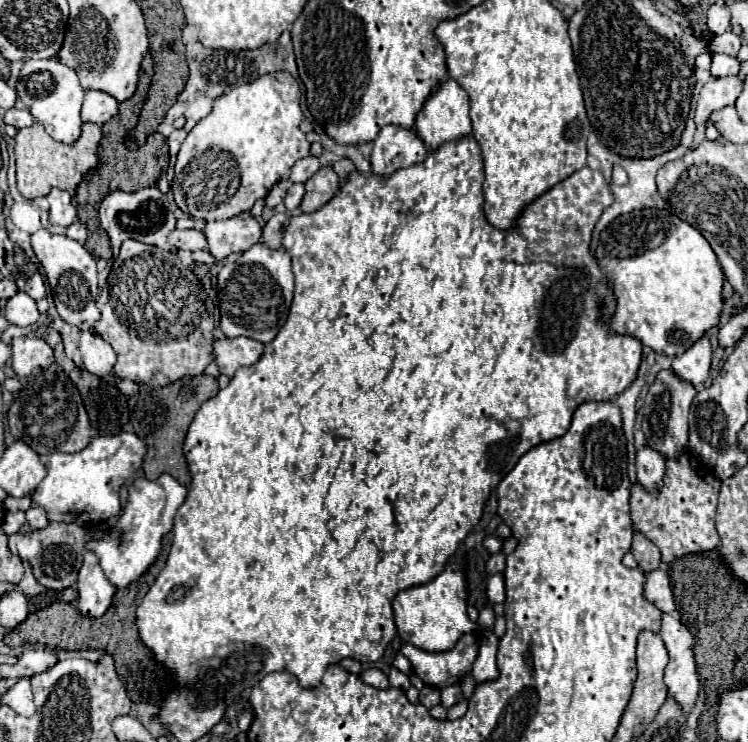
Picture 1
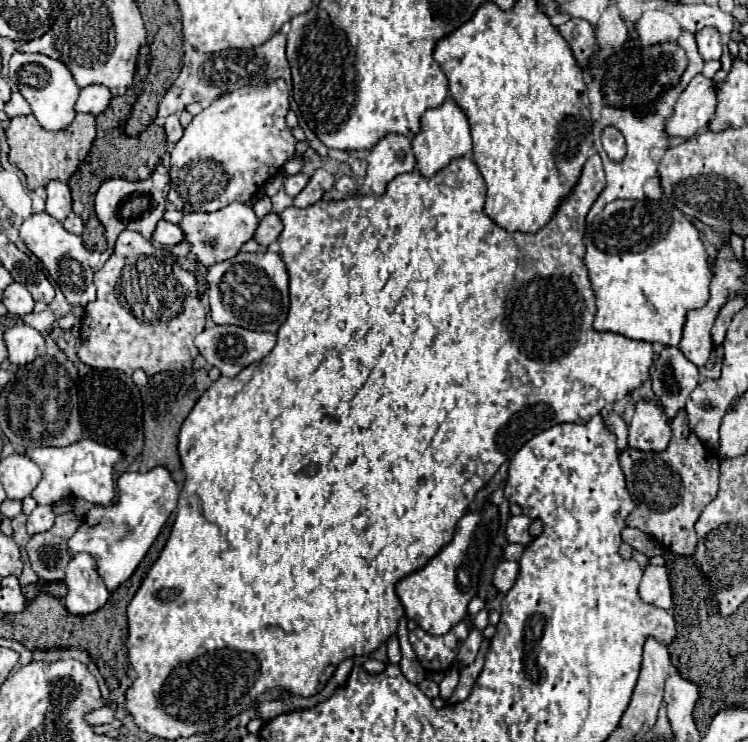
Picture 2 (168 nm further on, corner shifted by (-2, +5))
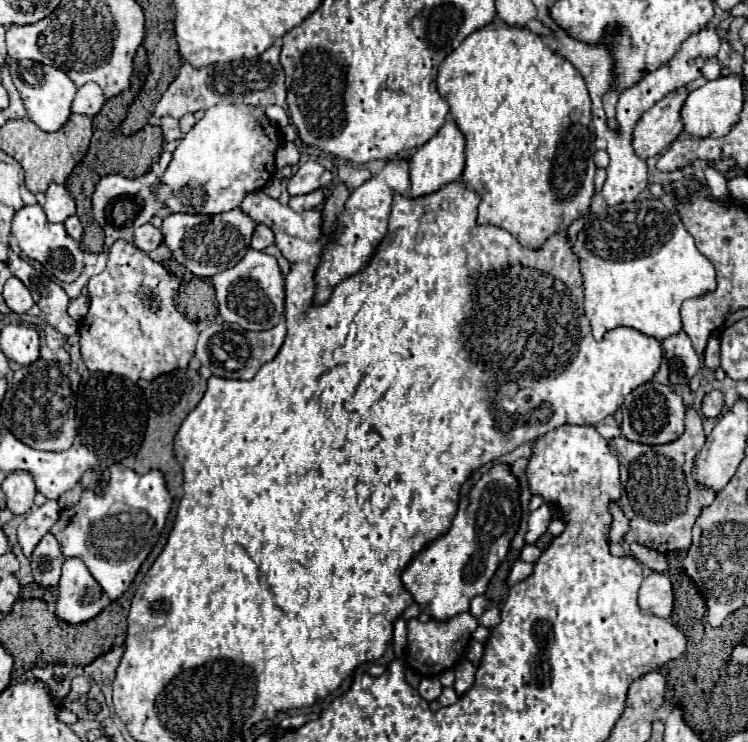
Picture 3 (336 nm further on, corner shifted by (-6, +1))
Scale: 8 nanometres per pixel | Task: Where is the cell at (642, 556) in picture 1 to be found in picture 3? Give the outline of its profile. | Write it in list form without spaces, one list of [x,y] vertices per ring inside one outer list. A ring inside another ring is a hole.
[[[612,504],[610,510],[614,514],[614,522],[610,526],[610,542],[620,542],[620,540],[624,540],[626,532],[630,530],[630,522],[628,522],[628,518],[624,516],[624,512],[618,506]]]

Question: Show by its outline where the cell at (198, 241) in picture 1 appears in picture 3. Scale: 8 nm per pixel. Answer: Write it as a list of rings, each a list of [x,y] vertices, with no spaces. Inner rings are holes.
[[[144,224],[134,232],[134,242],[140,250],[152,252],[162,244],[162,230],[152,224]]]

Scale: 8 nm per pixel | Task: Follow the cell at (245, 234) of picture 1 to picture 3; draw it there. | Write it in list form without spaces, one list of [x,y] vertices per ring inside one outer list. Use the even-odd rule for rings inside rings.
[[[234,208],[230,212],[206,216],[206,214],[170,214],[164,224],[164,244],[172,250],[174,260],[184,264],[192,274],[210,278],[226,268],[232,268],[238,264],[246,250],[250,248],[250,238],[256,230],[256,222],[242,212],[240,208]]]

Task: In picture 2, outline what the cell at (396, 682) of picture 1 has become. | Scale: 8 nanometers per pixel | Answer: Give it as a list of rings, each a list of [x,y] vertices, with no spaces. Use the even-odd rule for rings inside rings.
[[[396,634],[388,638],[388,658],[390,658],[390,662],[394,662],[394,664],[398,664],[400,658],[402,658],[402,654],[400,654],[400,644],[398,644],[398,636],[396,636]]]

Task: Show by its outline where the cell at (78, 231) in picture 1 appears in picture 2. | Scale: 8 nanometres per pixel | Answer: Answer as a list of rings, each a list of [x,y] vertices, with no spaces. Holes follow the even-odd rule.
[[[70,212],[70,216],[64,220],[64,228],[66,228],[68,232],[72,232],[72,234],[82,234],[82,230],[84,230],[80,216],[76,216],[74,212]]]

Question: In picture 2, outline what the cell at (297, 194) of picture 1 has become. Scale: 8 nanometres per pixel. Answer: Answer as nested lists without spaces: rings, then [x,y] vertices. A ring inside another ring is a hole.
[[[298,172],[298,174],[294,174],[294,176],[288,176],[288,180],[286,180],[286,184],[284,184],[284,190],[286,190],[286,194],[288,196],[296,196],[306,184],[308,184],[308,176],[306,174],[302,174],[302,172]]]

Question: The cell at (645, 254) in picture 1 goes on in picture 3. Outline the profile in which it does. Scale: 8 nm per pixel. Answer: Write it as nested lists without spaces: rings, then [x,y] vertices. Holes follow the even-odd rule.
[[[636,200],[630,204],[610,206],[602,214],[590,214],[584,228],[578,232],[574,242],[574,254],[580,258],[580,270],[584,276],[584,310],[592,324],[592,334],[600,340],[608,330],[628,326],[646,336],[664,340],[678,330],[682,330],[680,322],[680,306],[688,298],[700,298],[708,292],[716,290],[716,274],[714,266],[708,258],[704,258],[690,232],[684,228],[684,222],[676,210],[668,210],[660,200]]]

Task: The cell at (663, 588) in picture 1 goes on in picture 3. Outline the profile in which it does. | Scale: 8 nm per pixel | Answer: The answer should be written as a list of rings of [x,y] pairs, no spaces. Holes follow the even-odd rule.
[[[652,572],[644,578],[638,594],[640,610],[646,614],[654,614],[660,618],[668,618],[672,614],[672,582],[662,572]]]

